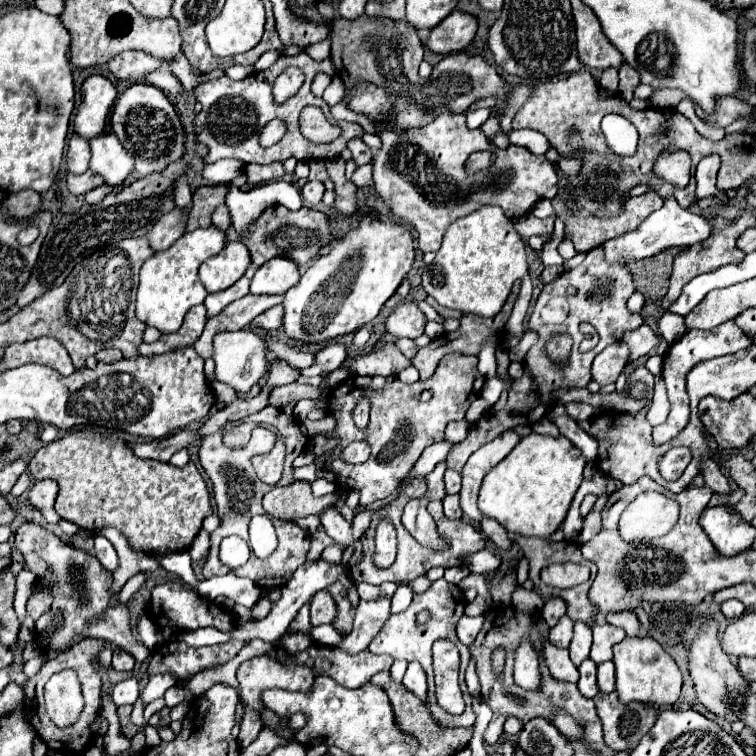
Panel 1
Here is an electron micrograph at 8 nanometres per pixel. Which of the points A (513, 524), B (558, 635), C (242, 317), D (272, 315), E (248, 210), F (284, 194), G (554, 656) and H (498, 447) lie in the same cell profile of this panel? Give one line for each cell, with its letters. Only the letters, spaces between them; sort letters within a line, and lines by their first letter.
A
B
C
D
E F
G
H

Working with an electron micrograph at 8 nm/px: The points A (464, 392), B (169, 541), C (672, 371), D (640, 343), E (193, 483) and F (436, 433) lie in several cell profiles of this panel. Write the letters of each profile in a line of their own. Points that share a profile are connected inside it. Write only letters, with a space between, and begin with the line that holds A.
A F
B E
C
D

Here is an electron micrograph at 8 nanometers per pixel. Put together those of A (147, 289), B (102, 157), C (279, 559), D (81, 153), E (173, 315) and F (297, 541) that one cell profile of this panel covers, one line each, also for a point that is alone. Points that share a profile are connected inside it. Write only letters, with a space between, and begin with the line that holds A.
A E
B
C F
D

